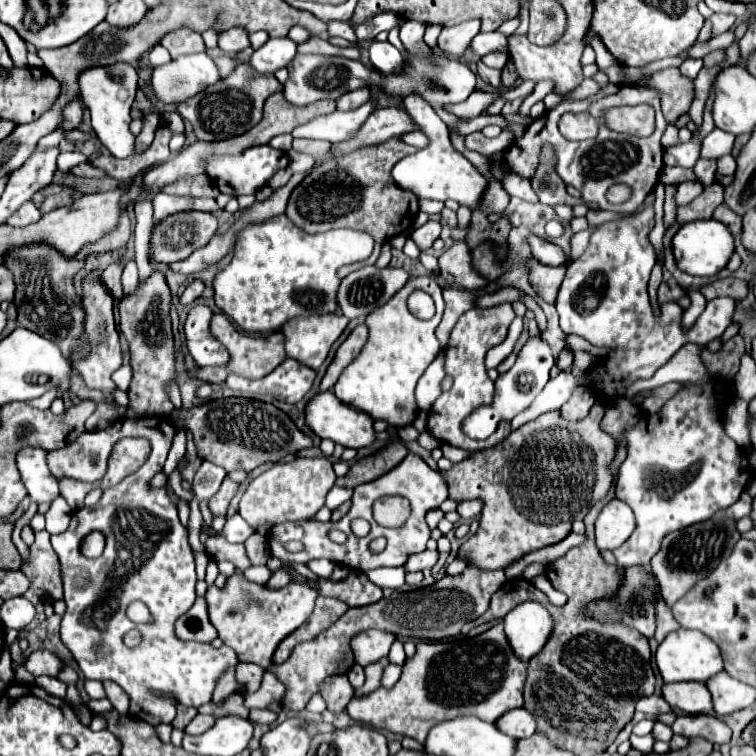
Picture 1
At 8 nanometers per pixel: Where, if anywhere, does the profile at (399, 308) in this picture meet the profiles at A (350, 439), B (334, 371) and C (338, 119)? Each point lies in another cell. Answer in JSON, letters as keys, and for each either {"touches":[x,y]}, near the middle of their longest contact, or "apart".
{"A":{"touches":[353,406]},"B":{"touches":[355,356]},"C":"apart"}

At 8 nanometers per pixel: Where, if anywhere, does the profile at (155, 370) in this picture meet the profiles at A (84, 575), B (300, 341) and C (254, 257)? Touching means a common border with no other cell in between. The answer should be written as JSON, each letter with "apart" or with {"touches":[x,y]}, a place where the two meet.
{"A":{"touches":[155,415]},"B":"apart","C":"apart"}

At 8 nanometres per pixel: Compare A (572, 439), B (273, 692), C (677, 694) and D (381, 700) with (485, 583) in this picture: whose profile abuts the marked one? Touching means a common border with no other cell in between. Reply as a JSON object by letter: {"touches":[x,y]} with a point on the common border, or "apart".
{"A":{"touches":[485,568]},"B":{"touches":[282,682]},"C":"apart","D":{"touches":[429,641]}}

